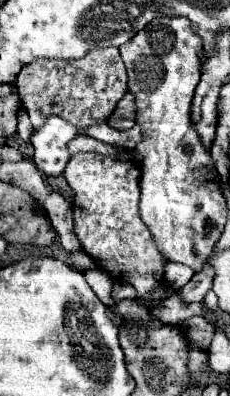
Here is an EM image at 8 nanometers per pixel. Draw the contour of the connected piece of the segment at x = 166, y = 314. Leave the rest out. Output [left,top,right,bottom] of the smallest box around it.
[153,291,203,325]

